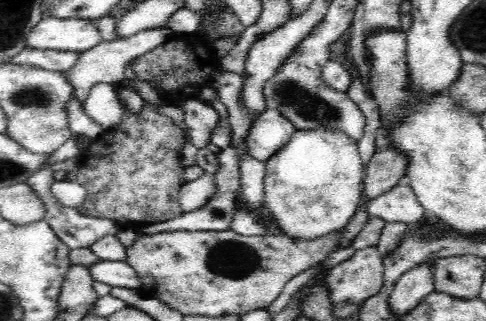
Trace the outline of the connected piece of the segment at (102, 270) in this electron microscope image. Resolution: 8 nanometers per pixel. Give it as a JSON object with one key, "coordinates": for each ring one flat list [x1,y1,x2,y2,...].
{"coordinates":[[100,260,88,266,92,278,110,286,142,289,142,279,126,261]]}

